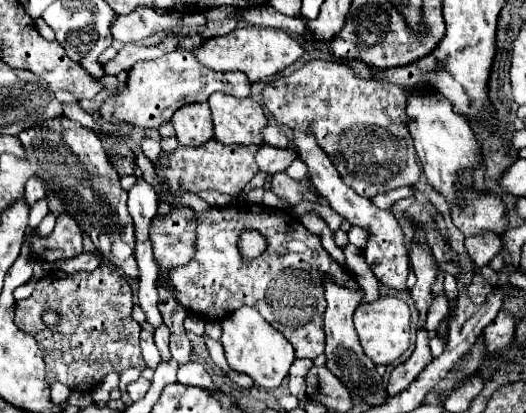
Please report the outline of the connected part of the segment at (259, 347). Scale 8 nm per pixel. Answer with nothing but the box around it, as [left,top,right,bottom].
[221,307,295,389]

